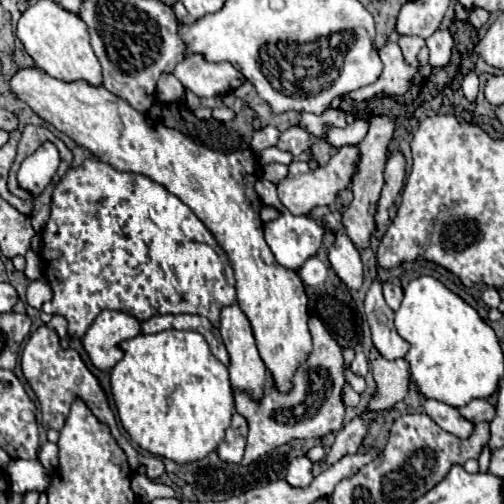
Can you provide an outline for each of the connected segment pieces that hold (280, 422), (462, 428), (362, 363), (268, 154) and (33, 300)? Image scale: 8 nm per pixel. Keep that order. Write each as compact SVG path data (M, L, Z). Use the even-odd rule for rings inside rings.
M310 317L310 333L314 339L314 351L310 353L306 365L296 371L290 393L280 393L276 387L266 391L262 401L252 401L242 393L236 393L236 411L246 417L250 433L246 443L246 453L240 465L250 465L260 455L272 451L278 445L288 443L290 439L314 439L324 437L334 429L342 427L344 419L344 403L342 403L342 387L346 383L342 375L342 349L326 331L318 317Z
M428 399L424 401L424 411L448 433L460 437L460 439L468 439L468 435L472 435L474 431L474 423L464 419L456 407L450 407L442 401L436 399Z
M358 353L354 357L354 361L350 364L351 371L354 371L356 375L364 377L368 373L368 359L364 353Z
M276 146L267 148L260 152L254 152L254 154L261 165L267 165L270 163L289 165L293 161L292 154L281 151Z
M42 277L42 279L36 279L28 285L28 293L26 293L26 299L28 299L28 305L32 305L34 309L40 309L44 301L52 299L52 289L48 287L48 281Z

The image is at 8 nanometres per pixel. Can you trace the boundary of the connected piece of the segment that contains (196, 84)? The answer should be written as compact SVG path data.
M190 55L180 61L174 69L174 77L200 97L222 97L246 81L232 63L208 63L200 55Z

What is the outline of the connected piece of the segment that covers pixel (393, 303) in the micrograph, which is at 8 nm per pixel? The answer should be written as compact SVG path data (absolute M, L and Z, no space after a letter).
M384 283L384 297L386 297L386 303L396 311L400 307L400 299L402 299L402 287L394 285L394 283Z

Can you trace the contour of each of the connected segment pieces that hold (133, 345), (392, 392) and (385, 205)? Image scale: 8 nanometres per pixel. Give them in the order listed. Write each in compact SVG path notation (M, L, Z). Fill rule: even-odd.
M194 331L136 335L120 343L124 357L110 371L110 389L122 427L152 455L190 463L212 453L224 439L234 413L226 367Z
M376 349L370 351L370 365L376 381L376 395L370 399L368 409L374 411L388 411L394 403L406 397L408 381L410 381L410 367L404 359L388 361Z
M396 151L396 153L392 153L392 157L386 163L384 187L382 187L382 193L380 193L380 199L378 199L378 209L376 209L376 215L374 215L374 221L376 221L374 235L378 239L382 239L384 233L386 233L386 227L390 223L390 209L394 207L394 199L398 197L398 193L404 187L404 175L406 175L404 155Z

